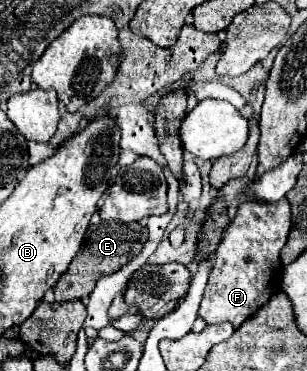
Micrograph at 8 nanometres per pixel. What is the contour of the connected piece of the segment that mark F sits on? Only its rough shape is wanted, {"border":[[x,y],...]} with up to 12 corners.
{"border":[[243,201],[199,317],[241,327],[279,291],[291,205]]}

